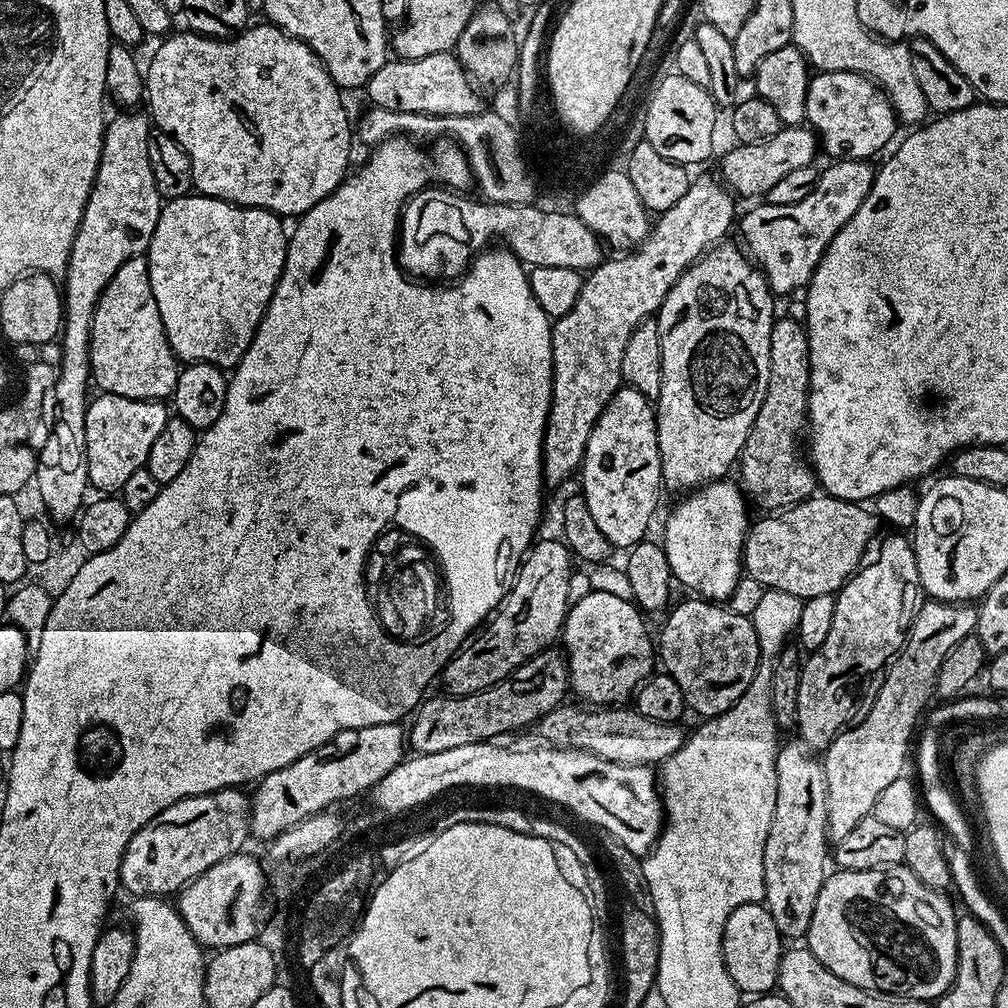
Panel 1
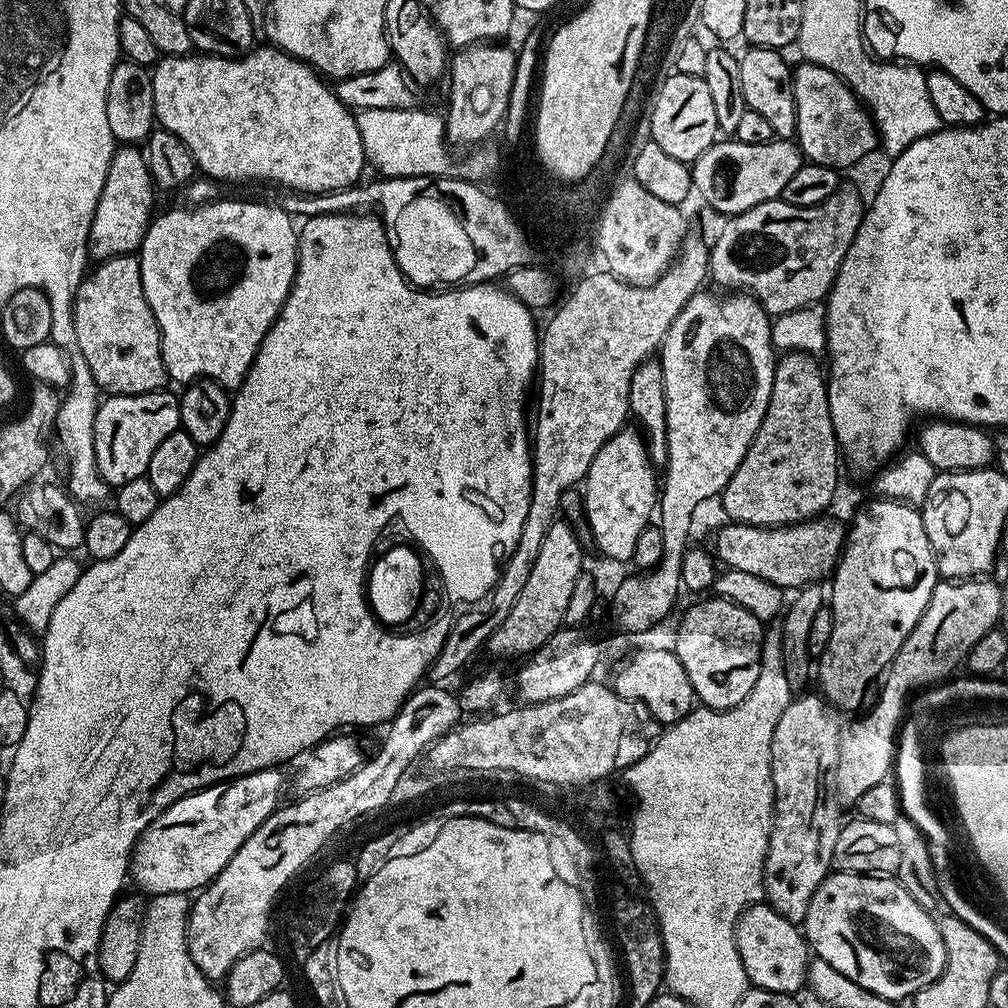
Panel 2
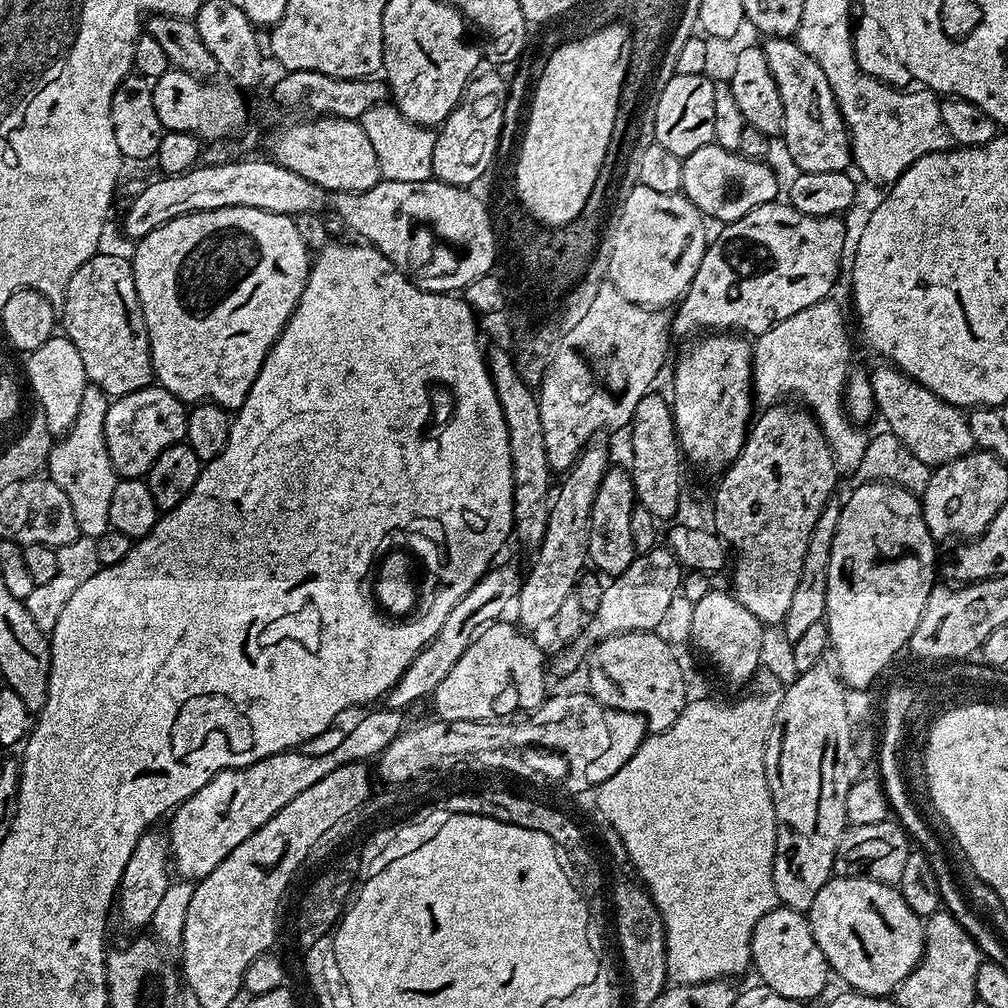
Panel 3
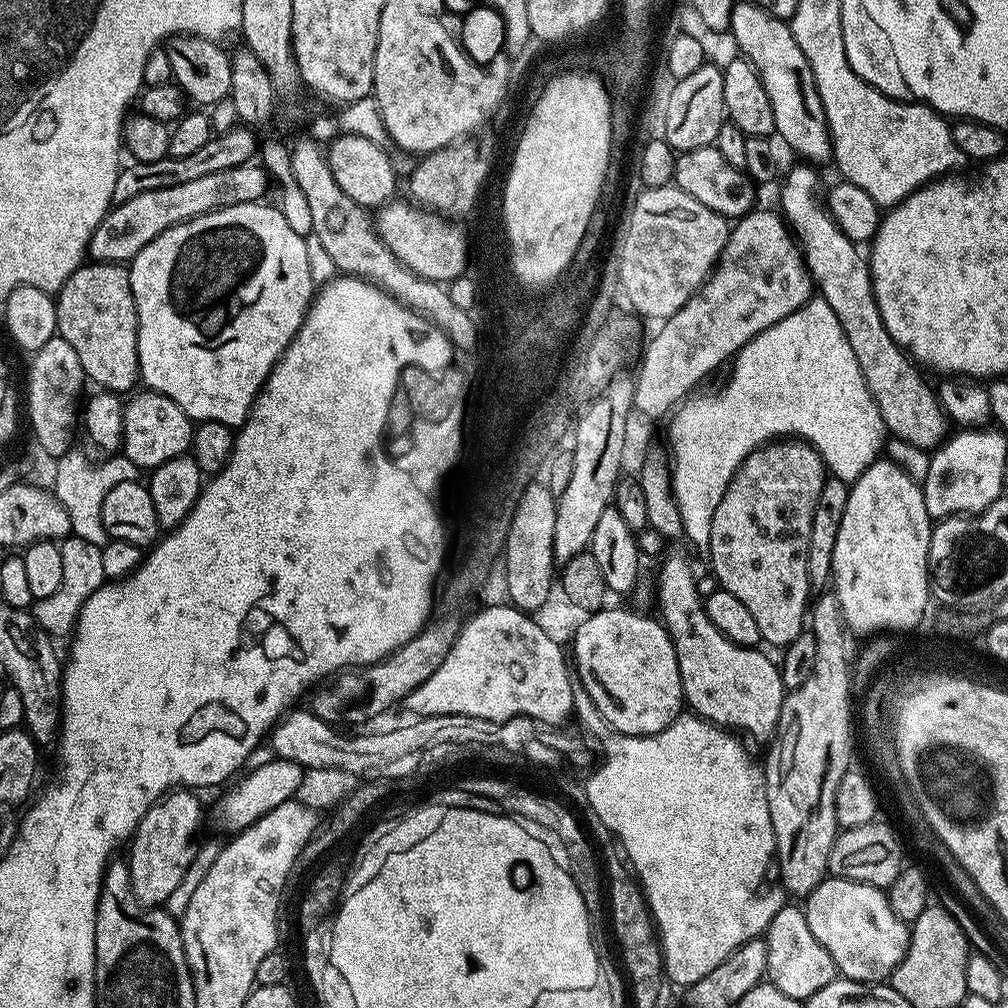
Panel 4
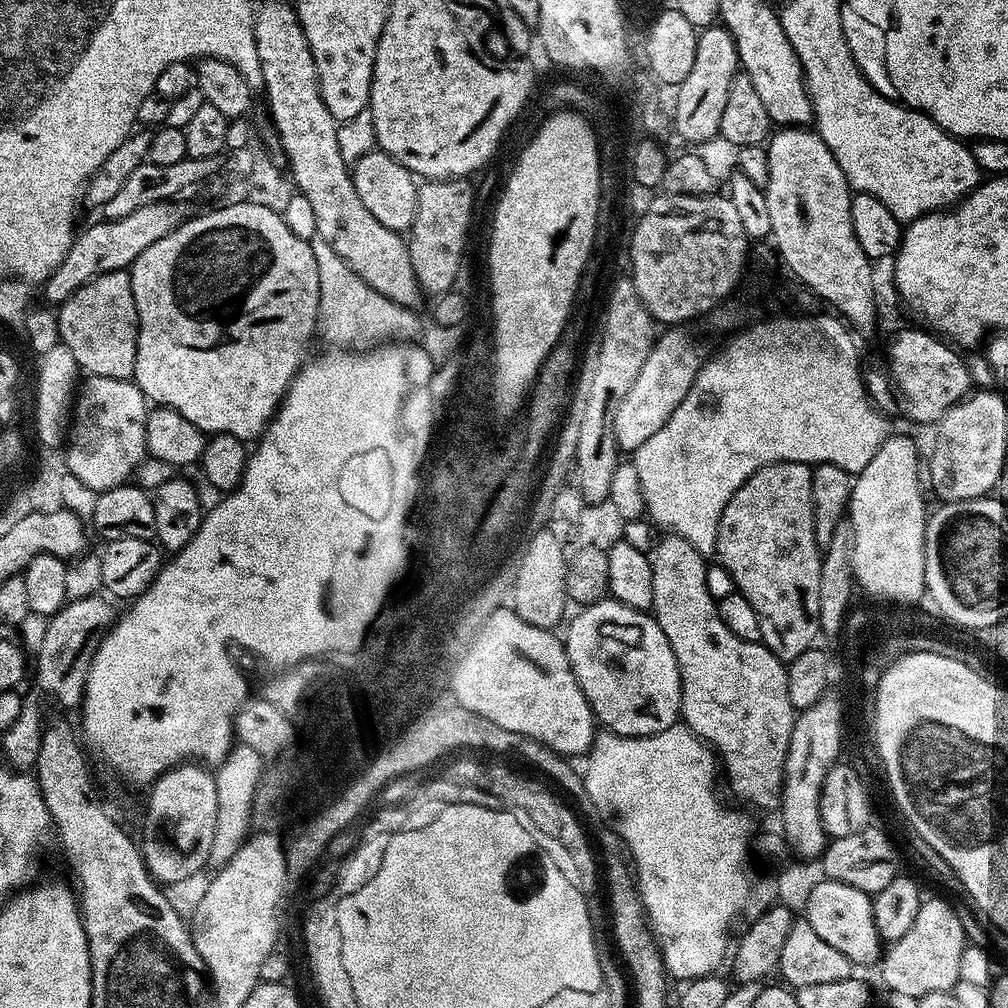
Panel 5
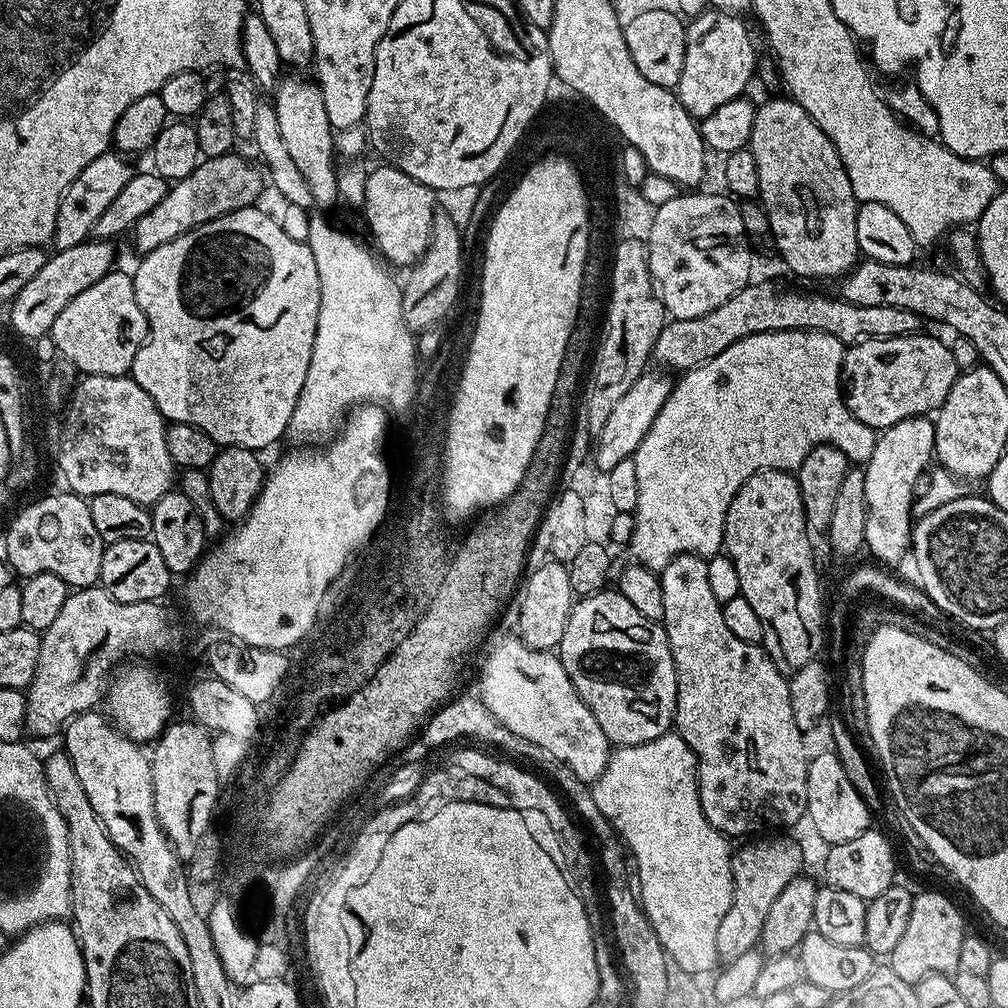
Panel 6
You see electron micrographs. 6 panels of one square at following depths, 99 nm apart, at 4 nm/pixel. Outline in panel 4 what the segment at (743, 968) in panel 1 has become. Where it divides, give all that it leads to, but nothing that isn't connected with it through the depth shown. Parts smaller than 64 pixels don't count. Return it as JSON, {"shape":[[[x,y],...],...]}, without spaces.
{"shape":[[[792,902],[785,903],[778,914],[774,914],[774,922],[770,922],[766,933],[768,941],[768,963],[767,979],[782,994],[790,994],[790,998],[795,1000],[809,1000],[822,986],[826,986],[831,980],[837,979],[838,973],[834,958],[826,954],[826,946],[814,938],[814,933],[810,930],[810,922],[806,922],[804,908],[795,908]]]}

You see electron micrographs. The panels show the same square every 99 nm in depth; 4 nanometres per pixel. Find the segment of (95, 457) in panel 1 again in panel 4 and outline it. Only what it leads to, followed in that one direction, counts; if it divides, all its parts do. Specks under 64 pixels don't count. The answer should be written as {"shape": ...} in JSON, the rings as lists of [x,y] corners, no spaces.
{"shape":[[[151,390],[141,393],[141,396],[133,395],[133,400],[124,404],[122,454],[141,470],[151,470],[162,466],[162,462],[170,462],[170,458],[185,455],[191,449],[194,421],[170,398]]]}

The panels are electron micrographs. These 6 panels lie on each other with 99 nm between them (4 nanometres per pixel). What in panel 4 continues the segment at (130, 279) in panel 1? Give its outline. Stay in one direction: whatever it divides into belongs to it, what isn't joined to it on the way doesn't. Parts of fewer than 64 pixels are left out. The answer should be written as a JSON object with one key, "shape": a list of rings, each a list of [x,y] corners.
{"shape":[[[85,262],[68,281],[61,286],[56,302],[56,331],[58,335],[74,346],[85,377],[96,383],[95,387],[117,394],[131,393],[140,380],[138,362],[138,338],[136,337],[136,303],[130,286],[128,268],[124,264],[102,264]]]}

